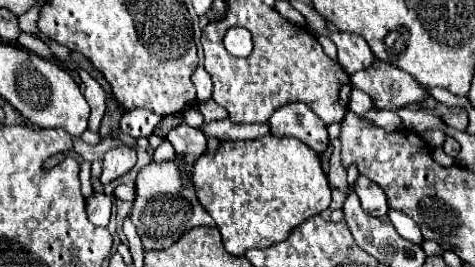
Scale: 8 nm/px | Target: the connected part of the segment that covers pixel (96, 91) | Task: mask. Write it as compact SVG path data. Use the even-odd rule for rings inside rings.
M79 68L79 76L85 84L85 100L91 106L91 118L89 118L89 130L99 130L103 114L105 114L105 90L95 82L85 70Z

